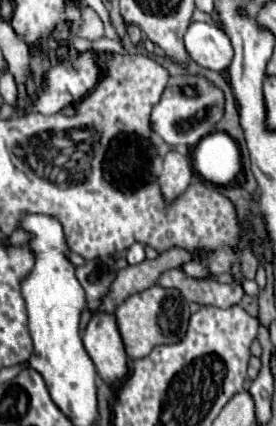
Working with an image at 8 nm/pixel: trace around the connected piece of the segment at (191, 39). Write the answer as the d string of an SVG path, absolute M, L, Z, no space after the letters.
M190 23L184 45L188 55L204 69L220 73L232 61L232 43L218 25Z

